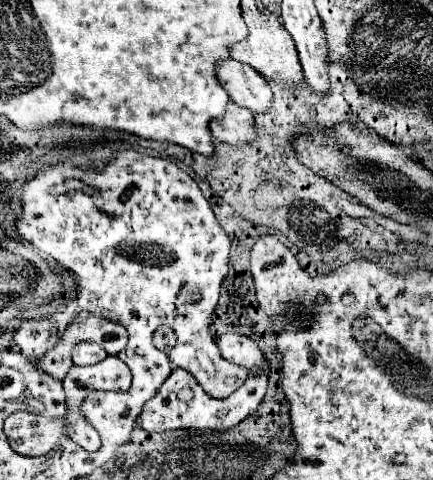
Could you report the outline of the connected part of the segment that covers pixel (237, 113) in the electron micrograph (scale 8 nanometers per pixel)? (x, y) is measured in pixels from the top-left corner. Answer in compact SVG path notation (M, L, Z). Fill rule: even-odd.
M229 101L225 117L211 121L209 127L211 127L215 141L227 143L227 145L233 145L233 147L251 145L259 139L259 135L255 131L253 113L249 113L249 109L235 105L233 101Z

